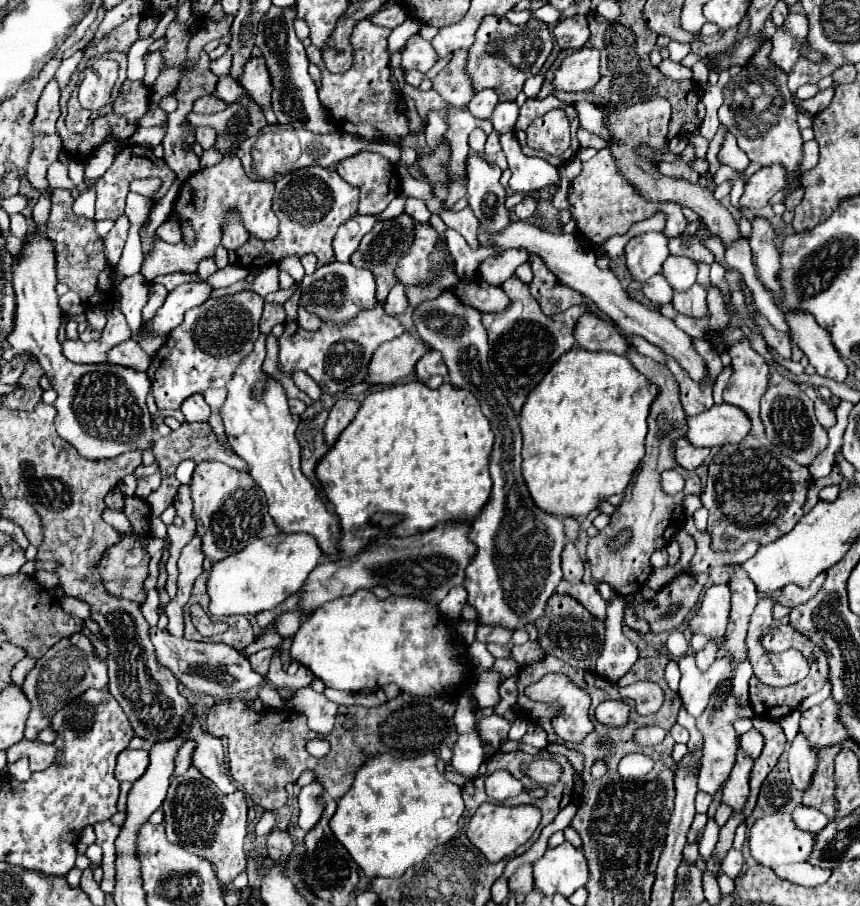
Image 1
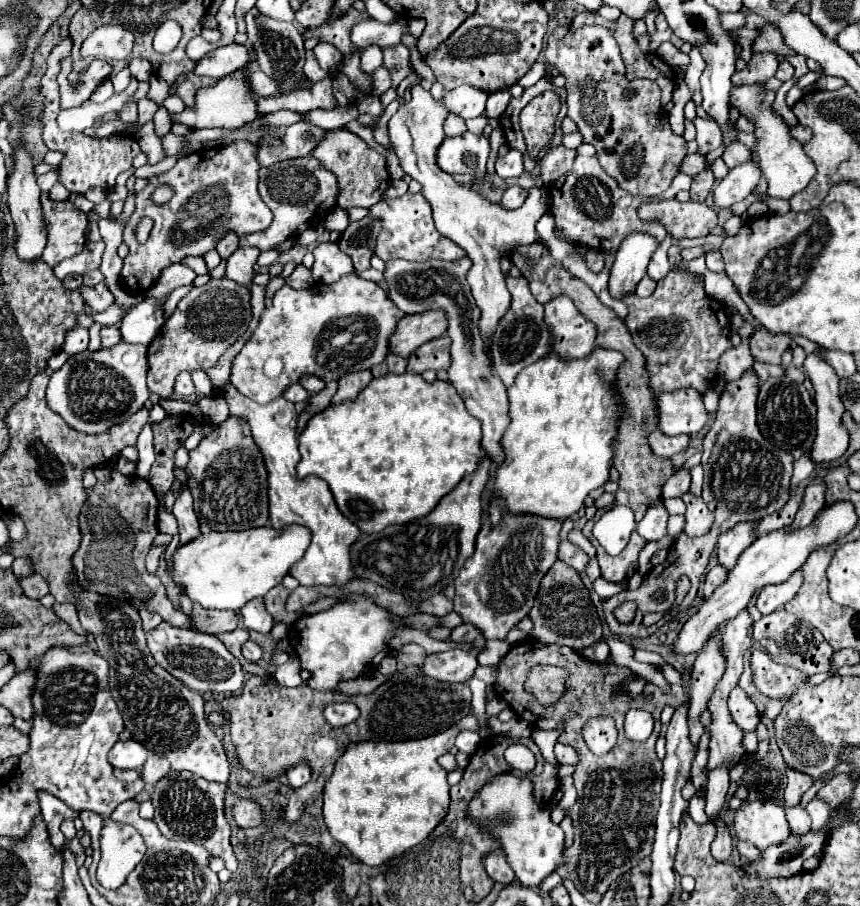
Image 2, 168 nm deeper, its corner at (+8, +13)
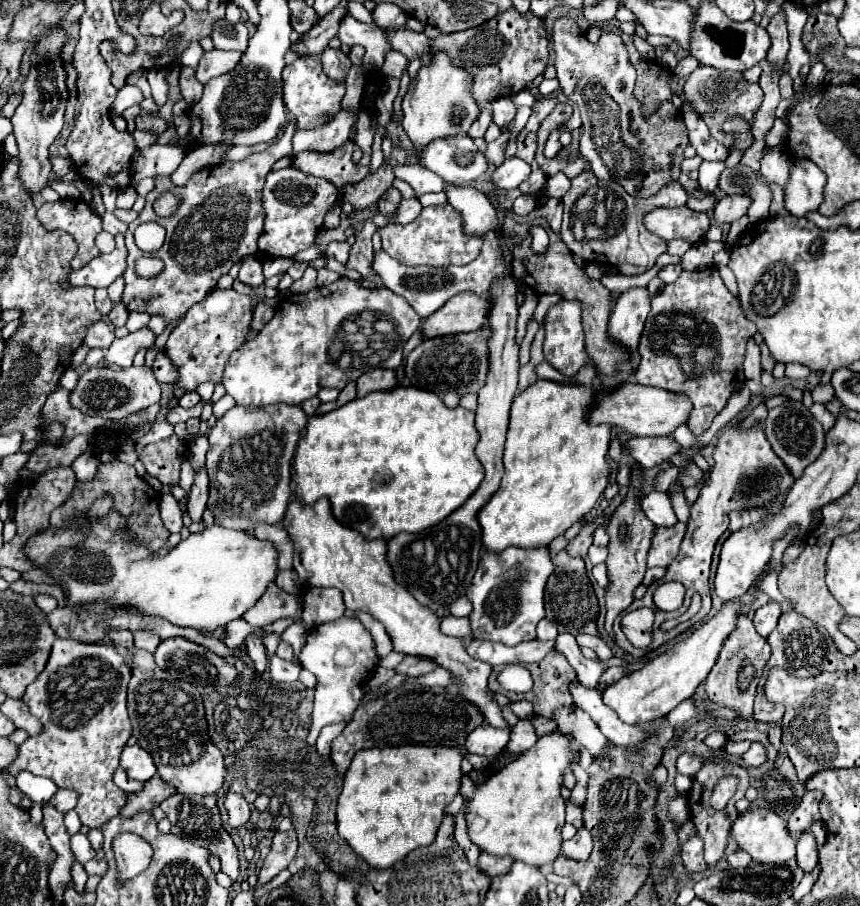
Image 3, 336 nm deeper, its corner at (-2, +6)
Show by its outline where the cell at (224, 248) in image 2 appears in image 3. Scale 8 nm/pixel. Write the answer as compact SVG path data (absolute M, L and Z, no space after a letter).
M245 255L245 257L241 259L239 281L247 283L247 285L251 285L251 287L257 287L257 285L261 285L261 283L265 281L265 277L263 277L263 273L261 273L261 263L259 263L255 257Z

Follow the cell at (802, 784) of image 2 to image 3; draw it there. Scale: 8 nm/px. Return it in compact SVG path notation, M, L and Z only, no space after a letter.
M807 791L799 803L799 807L791 813L787 827L791 835L799 835L799 831L809 829L819 819L819 801L821 791Z

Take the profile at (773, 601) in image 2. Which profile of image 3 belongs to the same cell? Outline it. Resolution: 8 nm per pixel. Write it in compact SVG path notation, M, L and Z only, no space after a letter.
M771 601L771 603L765 603L761 605L757 611L755 611L755 617L753 617L753 623L755 623L755 629L761 637L767 637L775 625L777 625L777 619L781 617L781 605Z

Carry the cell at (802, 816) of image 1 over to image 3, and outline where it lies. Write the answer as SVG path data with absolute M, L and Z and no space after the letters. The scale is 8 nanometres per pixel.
M803 831L797 837L797 863L803 871L811 871L817 865L817 841L811 831Z

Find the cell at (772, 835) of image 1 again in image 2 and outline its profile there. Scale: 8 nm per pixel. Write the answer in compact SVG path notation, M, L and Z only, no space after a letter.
M759 800L743 802L739 806L733 828L739 840L747 840L759 850L779 844L791 834L783 806Z

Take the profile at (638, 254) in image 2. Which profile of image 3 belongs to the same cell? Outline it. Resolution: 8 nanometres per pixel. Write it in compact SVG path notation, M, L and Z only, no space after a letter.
M633 287L623 291L613 307L609 319L609 335L619 343L625 343L629 351L637 349L645 319L651 311L651 295L647 287Z

